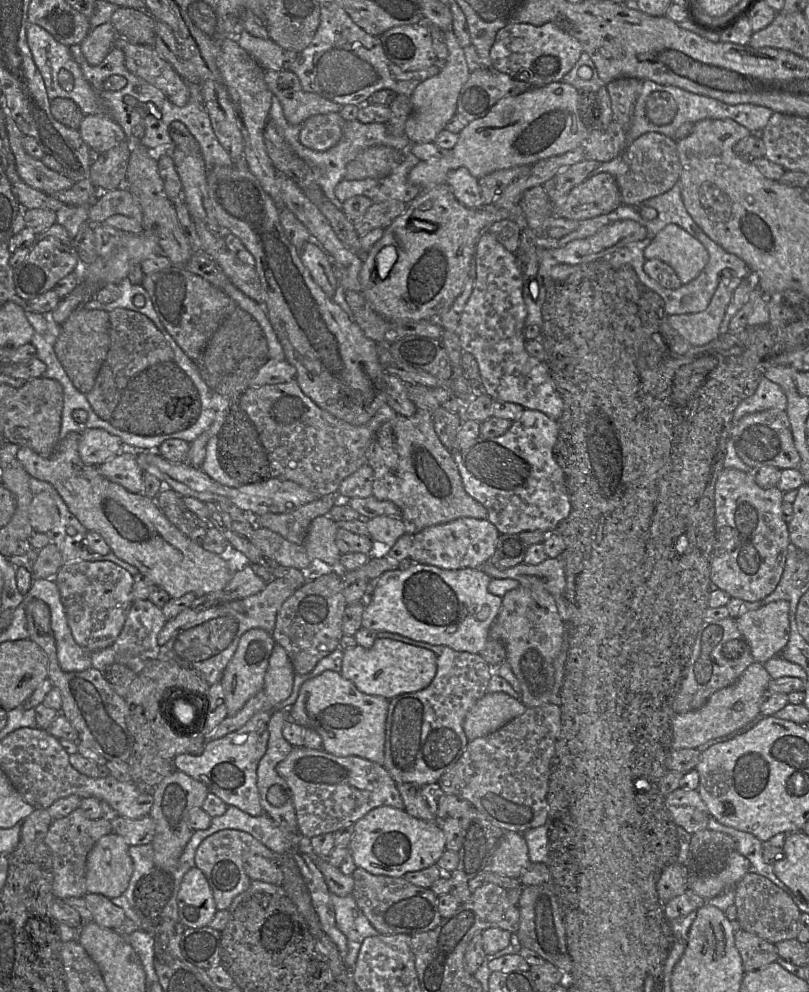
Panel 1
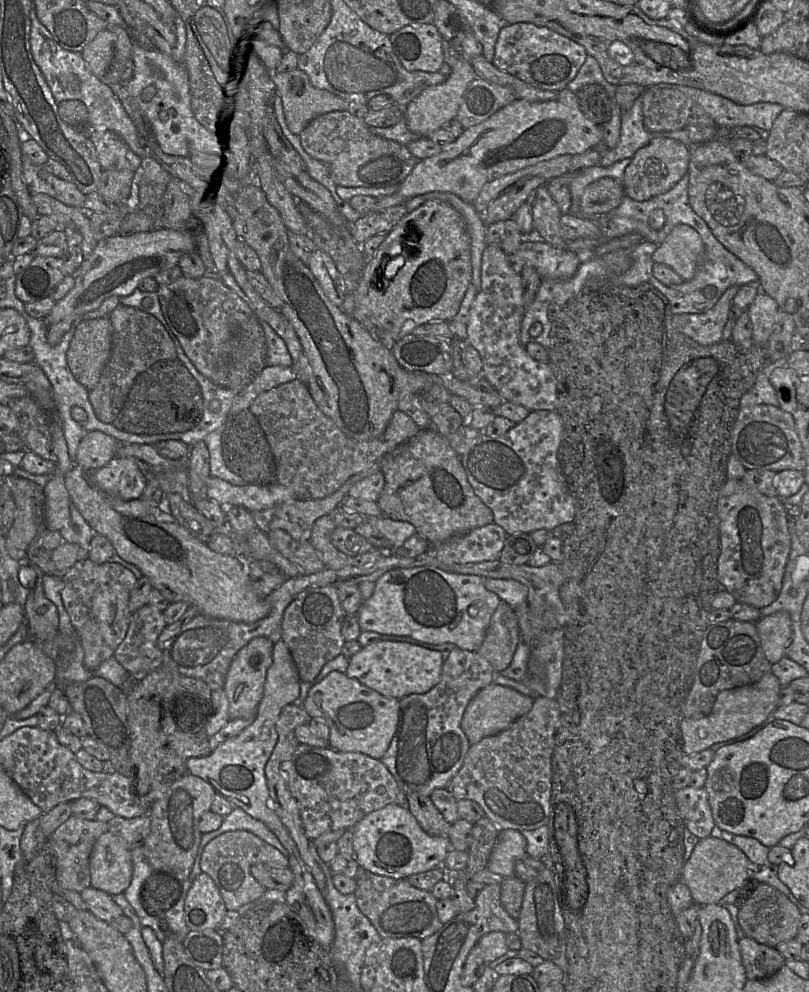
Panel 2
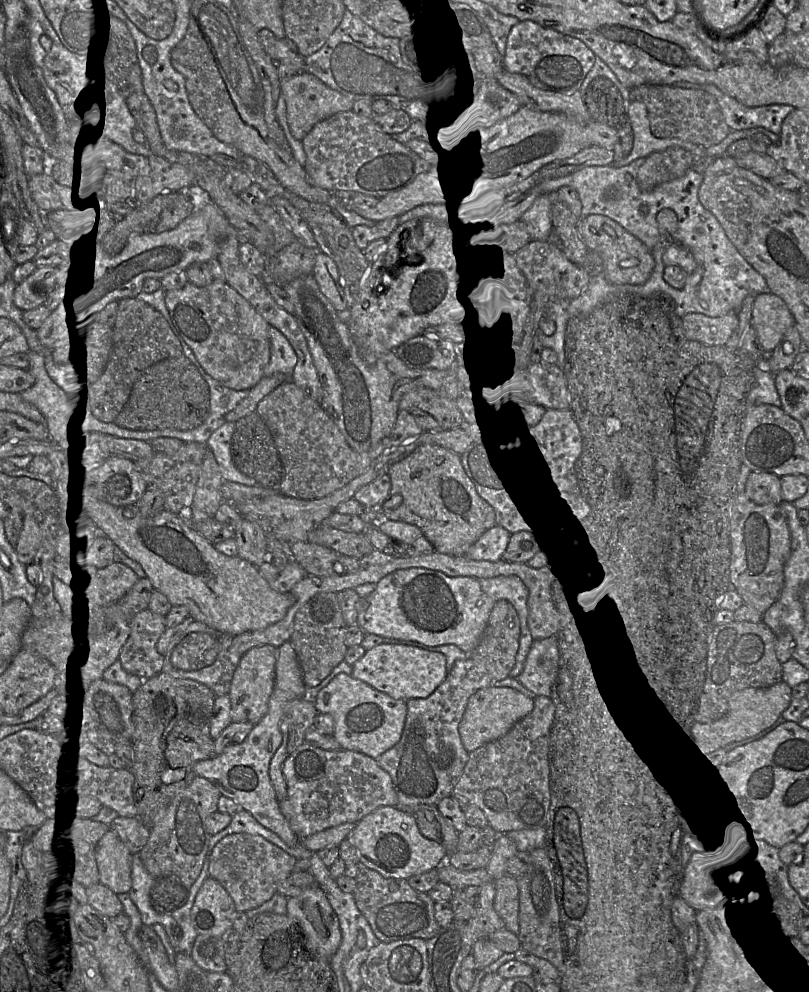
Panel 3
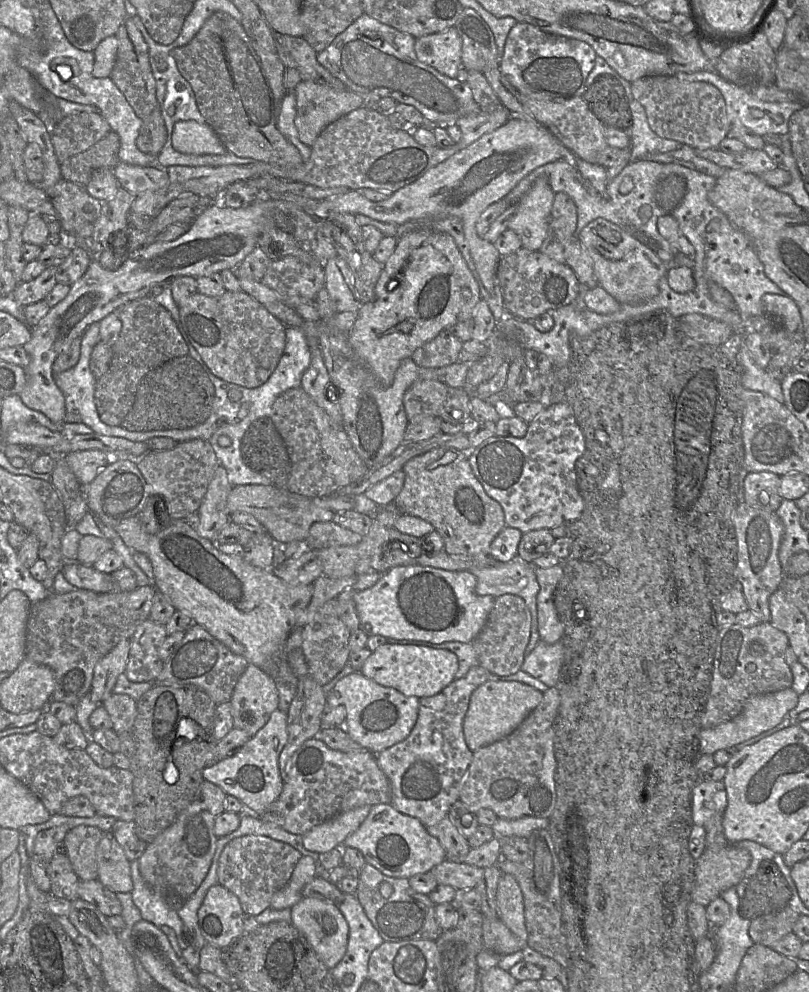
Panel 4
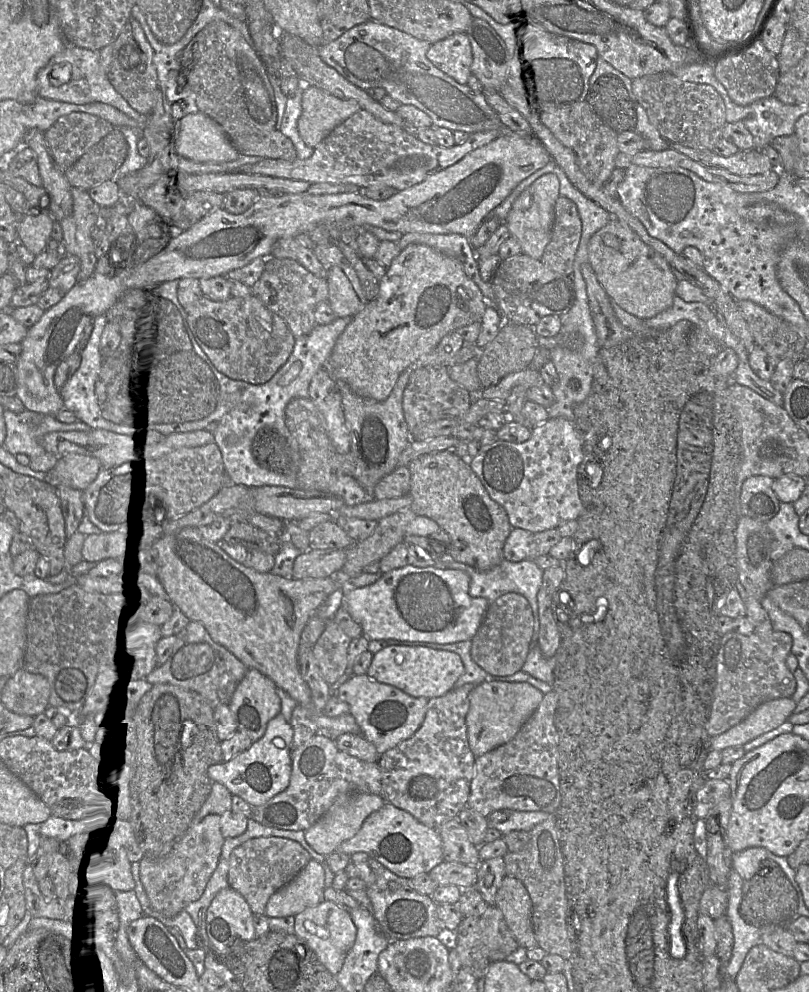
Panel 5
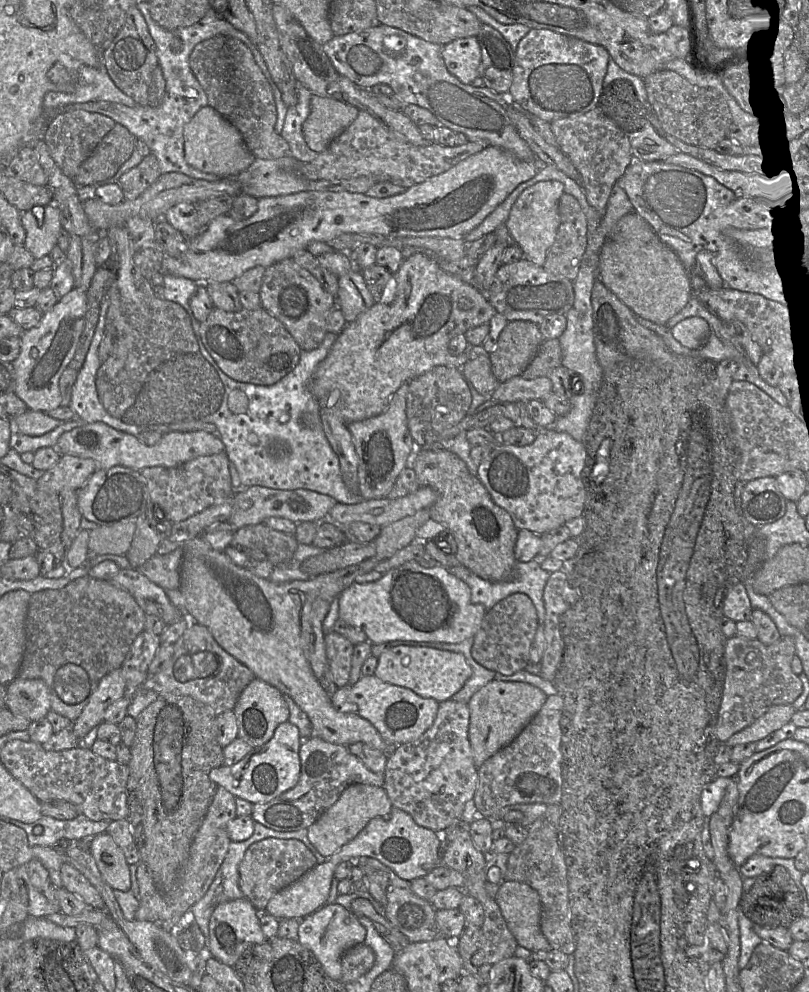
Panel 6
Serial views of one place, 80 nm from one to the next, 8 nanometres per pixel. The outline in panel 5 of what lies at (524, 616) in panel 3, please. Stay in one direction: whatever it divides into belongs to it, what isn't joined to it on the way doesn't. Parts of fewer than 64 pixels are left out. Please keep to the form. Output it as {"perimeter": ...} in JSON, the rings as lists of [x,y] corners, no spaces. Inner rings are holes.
{"perimeter":[[[446,555],[446,559],[438,559],[435,562],[435,565],[440,569],[454,569],[466,572],[470,577],[469,595],[471,597],[485,598],[491,604],[507,593],[518,593],[524,596],[533,612],[534,621],[536,622],[535,632],[539,634],[540,623],[537,594],[542,584],[543,570],[537,566],[534,560],[526,559],[520,562],[503,560],[500,564],[487,571],[478,571],[471,566],[456,562],[449,555]]]}

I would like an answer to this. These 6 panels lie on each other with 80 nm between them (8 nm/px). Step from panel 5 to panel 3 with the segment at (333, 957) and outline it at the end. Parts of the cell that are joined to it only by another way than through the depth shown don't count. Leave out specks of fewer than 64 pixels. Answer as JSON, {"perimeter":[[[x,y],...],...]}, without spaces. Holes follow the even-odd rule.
{"perimeter":[[[318,885],[288,898],[287,915],[302,927],[321,954],[331,958],[336,953],[342,939],[338,917]]]}

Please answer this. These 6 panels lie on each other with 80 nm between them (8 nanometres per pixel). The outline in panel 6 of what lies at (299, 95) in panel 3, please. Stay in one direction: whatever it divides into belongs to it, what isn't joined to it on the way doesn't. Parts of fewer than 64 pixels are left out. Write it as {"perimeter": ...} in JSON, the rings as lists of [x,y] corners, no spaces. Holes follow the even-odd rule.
{"perimeter":[[[313,94],[310,114],[303,124],[303,136],[308,147],[321,153],[358,116],[359,109],[342,100]]]}

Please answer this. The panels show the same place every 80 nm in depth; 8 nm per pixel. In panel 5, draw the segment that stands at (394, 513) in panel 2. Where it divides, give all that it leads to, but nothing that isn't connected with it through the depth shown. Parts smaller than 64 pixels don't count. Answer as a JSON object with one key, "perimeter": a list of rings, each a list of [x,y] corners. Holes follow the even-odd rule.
{"perimeter":[[[454,450],[422,455],[408,465],[411,475],[410,510],[436,522],[451,539],[449,556],[478,571],[487,571],[503,560],[503,547],[513,529],[506,511],[493,501],[469,465]]]}

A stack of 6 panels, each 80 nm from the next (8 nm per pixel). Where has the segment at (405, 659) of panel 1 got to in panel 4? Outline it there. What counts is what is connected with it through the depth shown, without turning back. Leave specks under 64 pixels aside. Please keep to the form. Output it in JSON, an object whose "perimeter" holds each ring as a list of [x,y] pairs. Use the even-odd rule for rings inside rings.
{"perimeter":[[[383,644],[365,660],[360,673],[379,685],[393,688],[405,696],[434,696],[454,679],[458,671],[457,656],[443,649],[411,645]]]}

